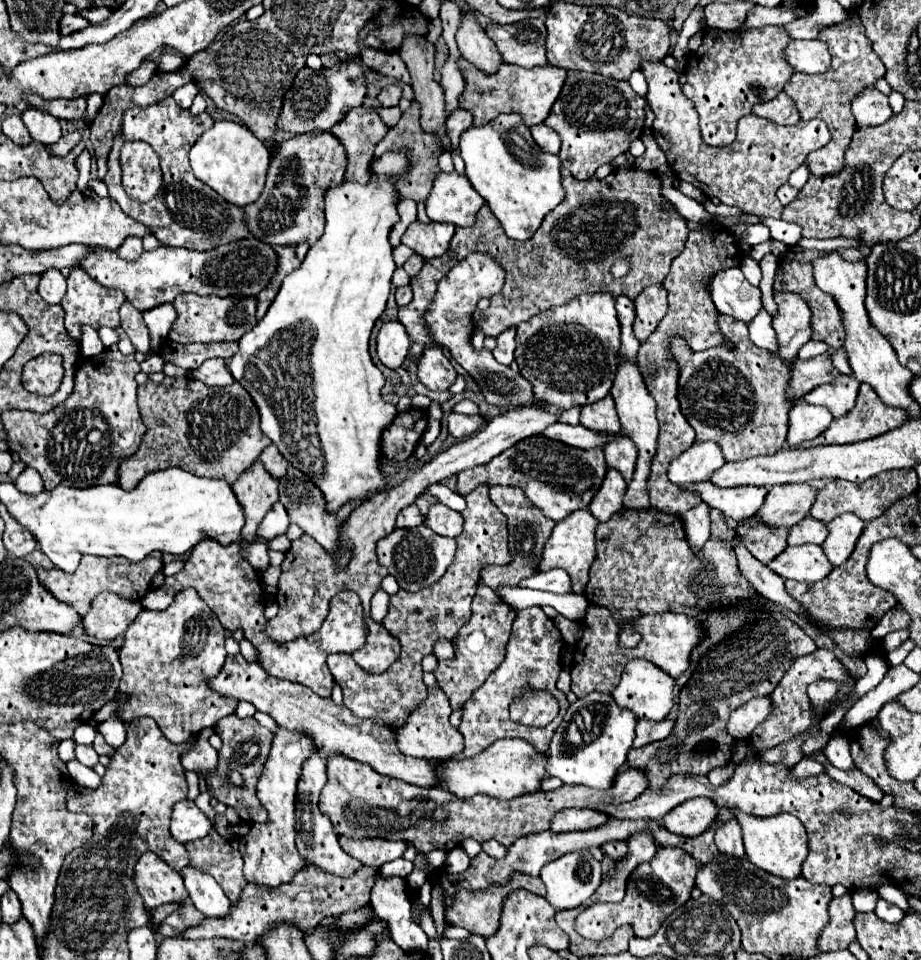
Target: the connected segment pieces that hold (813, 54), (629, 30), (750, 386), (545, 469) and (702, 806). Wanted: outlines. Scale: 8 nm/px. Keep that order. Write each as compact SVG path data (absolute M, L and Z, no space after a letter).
M790 41L784 59L800 73L824 73L830 65L828 47L822 41Z
M556 1L546 13L546 57L566 71L590 71L628 81L644 61L662 61L670 49L670 27L660 19L638 17L612 5L576 5Z
M718 315L718 325L726 335L726 341L732 345L732 349L722 345L722 347L712 347L708 351L694 353L692 349L688 349L684 339L680 337L672 339L672 355L680 367L678 397L680 397L684 417L696 431L694 443L714 441L722 449L722 455L726 461L742 461L756 455L772 455L780 451L786 441L788 411L792 407L792 403L788 403L788 397L786 397L786 389L788 389L786 381L790 377L790 365L788 367L780 365L780 357L776 357L776 353L756 347L750 341L748 327L742 321L732 321L730 317Z
M528 437L506 449L500 457L494 457L488 465L480 465L476 469L464 471L458 475L458 493L468 495L472 489L480 485L520 485L526 497L542 509L542 513L554 521L568 517L578 509L586 509L592 497L602 487L606 477L606 461L600 447L592 449L576 449L568 445L560 445L558 441L548 441L544 437Z
M706 797L684 801L664 815L662 827L674 835L698 837L702 835L716 817L716 803Z

